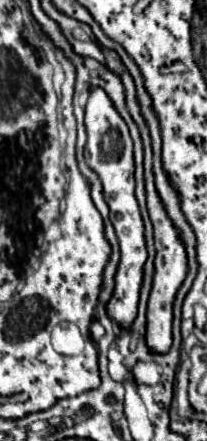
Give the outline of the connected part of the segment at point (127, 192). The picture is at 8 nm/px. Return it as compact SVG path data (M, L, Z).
M93 88L89 102L85 106L85 128L87 128L87 146L85 160L99 174L103 182L103 194L109 204L109 218L115 226L119 246L121 246L121 262L115 274L115 292L107 304L107 314L121 324L123 328L131 326L137 316L139 290L143 282L143 264L147 260L145 236L143 236L143 220L139 214L139 204L135 198L135 162L133 162L133 140L129 136L129 128L109 96L105 96L103 88Z

